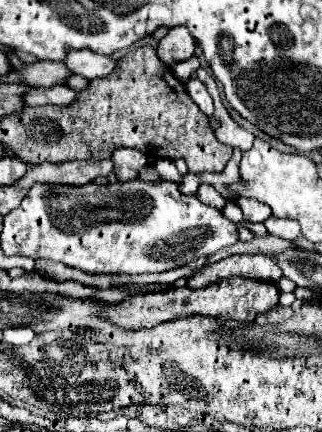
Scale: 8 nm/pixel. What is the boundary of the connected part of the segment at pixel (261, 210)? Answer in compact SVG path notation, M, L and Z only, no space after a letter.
M242 197L242 199L236 201L236 205L242 209L244 219L246 219L246 221L252 221L252 223L264 221L266 217L272 215L270 207L266 207L264 203L258 203L256 199L246 199L246 197Z

